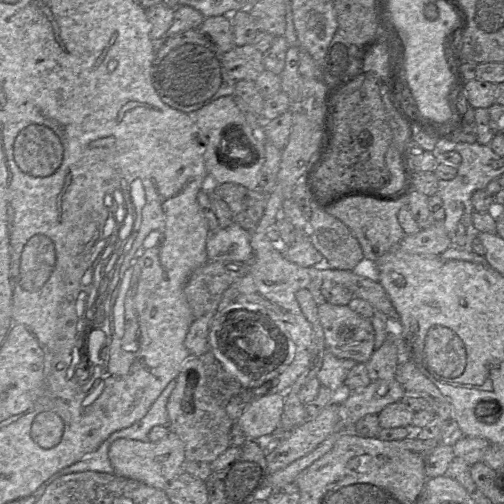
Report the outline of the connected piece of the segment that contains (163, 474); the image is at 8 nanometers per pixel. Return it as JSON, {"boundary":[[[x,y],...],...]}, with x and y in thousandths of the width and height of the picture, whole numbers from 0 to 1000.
{"boundary":[[[343,857],[310,877],[252,869],[232,871],[220,881],[214,901],[228,938],[325,974],[339,954],[365,937],[365,919],[369,917],[365,879]]]}

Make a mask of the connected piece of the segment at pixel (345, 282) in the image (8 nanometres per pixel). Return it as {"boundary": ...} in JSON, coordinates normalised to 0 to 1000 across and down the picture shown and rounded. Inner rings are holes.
{"boundary":[[[556,371],[530,387],[524,425],[498,460],[496,484],[502,508],[496,538],[484,550],[468,556],[442,583],[429,621],[417,639],[415,694],[395,706],[409,734],[411,762],[425,792],[438,804],[450,806],[462,786],[480,780],[498,780],[512,788],[544,780],[567,780],[587,758],[619,716],[623,657],[601,623],[587,593],[593,575],[609,573],[625,589],[633,605],[633,583],[645,560],[659,560],[688,571],[702,589],[732,599],[746,615],[746,623],[760,623],[784,637],[788,621],[762,571],[750,558],[714,548],[700,538],[663,536],[655,532],[599,530],[573,518],[560,498],[544,492],[528,468],[536,450],[546,450],[550,435],[558,429],[563,391]]]}

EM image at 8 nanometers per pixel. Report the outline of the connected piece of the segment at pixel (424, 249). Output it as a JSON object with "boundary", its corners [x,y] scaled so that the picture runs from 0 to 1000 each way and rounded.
{"boundary":[[[865,438],[825,464],[806,466],[790,486],[798,498],[827,506],[875,506],[891,490],[895,478],[879,440]]]}

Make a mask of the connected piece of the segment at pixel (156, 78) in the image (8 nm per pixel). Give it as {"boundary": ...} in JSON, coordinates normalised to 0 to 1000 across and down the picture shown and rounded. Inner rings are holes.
{"boundary":[[[377,58],[312,83],[302,161],[323,202],[365,224],[383,224],[442,190],[464,190],[468,163],[442,129],[442,107],[393,58]]]}

